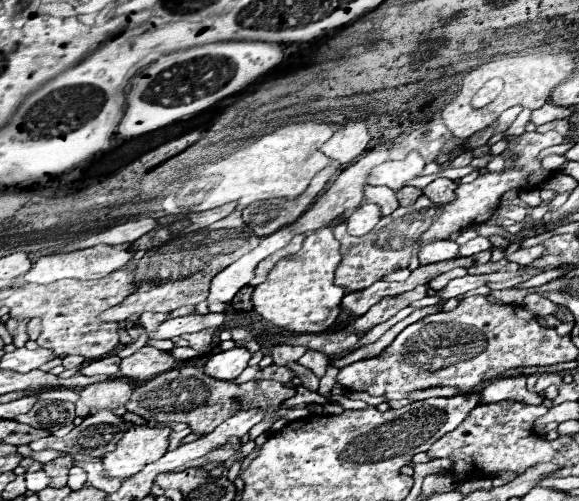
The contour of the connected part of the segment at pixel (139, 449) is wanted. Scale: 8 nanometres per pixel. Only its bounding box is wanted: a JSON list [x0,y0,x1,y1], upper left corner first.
[103,426,171,478]

